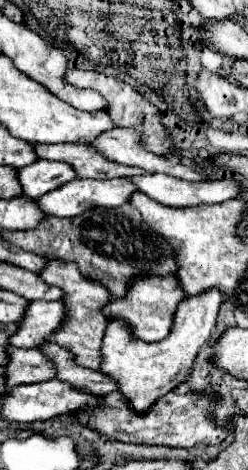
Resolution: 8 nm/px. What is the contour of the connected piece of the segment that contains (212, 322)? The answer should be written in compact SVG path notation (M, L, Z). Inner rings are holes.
M208 290L200 296L186 298L178 306L170 334L160 342L136 340L136 336L128 330L128 324L124 320L112 320L106 328L104 342L102 342L104 358L102 358L100 372L118 380L120 392L128 398L134 410L138 412L150 410L158 398L162 398L178 384L182 384L186 376L192 372L194 358L198 356L200 348L210 340L210 332L216 326L220 302L222 302L220 290Z

